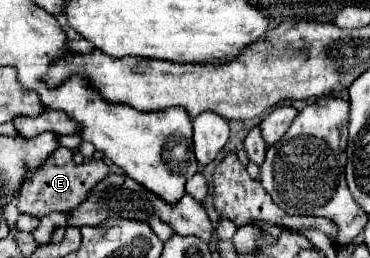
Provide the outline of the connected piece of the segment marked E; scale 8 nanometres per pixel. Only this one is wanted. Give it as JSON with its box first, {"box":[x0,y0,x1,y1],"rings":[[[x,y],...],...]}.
{"box":[18,148,110,218],"rings":[[[58,148],[46,164],[34,172],[22,186],[20,198],[18,198],[18,210],[20,214],[30,214],[34,218],[42,218],[54,210],[58,212],[70,212],[78,204],[82,204],[88,196],[88,192],[106,176],[110,174],[110,168],[96,158],[90,158],[82,164],[74,162],[74,152],[70,148]]]}

